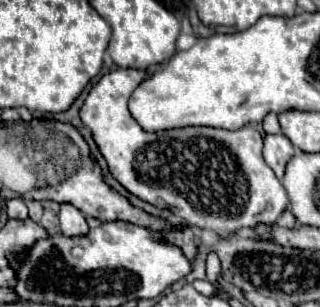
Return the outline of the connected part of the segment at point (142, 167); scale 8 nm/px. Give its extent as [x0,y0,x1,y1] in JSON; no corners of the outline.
[79,68,289,238]

